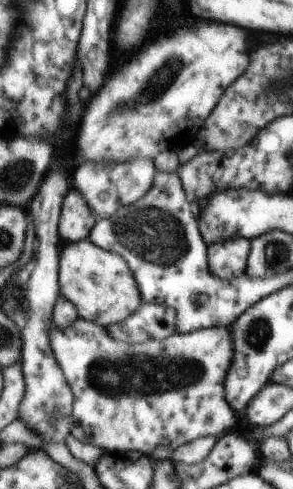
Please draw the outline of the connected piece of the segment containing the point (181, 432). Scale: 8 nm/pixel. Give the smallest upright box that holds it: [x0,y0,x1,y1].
[49,316,238,460]

